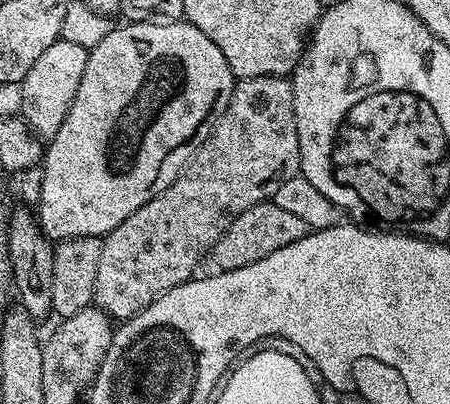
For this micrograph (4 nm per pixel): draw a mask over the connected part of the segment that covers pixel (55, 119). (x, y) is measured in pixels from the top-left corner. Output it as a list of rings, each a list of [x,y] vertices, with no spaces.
[[[58,40],[35,59],[35,67],[27,71],[21,81],[20,116],[24,118],[30,129],[41,139],[48,139],[63,127],[63,119],[67,119],[67,111],[75,99],[75,91],[79,91],[79,83],[83,79],[83,70],[87,67],[89,50],[78,47],[75,43]]]

